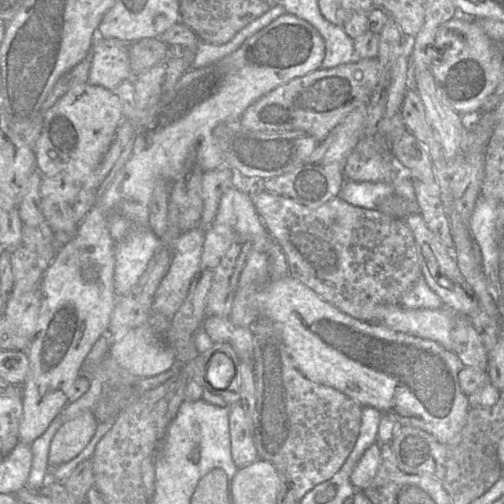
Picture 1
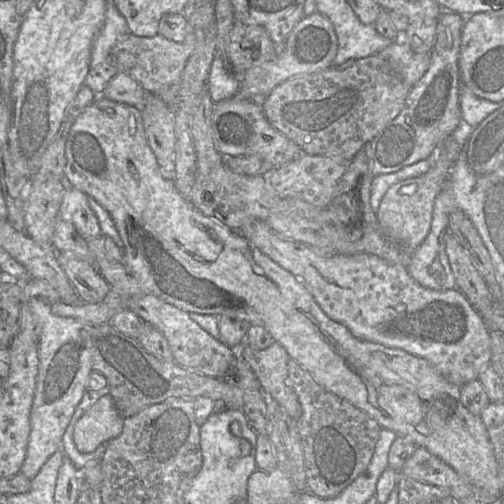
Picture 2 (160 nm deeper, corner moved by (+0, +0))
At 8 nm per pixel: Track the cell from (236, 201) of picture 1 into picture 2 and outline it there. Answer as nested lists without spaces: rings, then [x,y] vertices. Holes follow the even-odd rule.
[[[250,220],[245,223],[239,231],[253,246],[258,248],[265,255],[270,257],[273,261],[279,264],[282,268],[292,273],[295,277],[301,280],[309,292],[312,294],[321,309],[333,320],[346,326],[357,338],[378,343],[390,348],[402,349],[408,353],[414,354],[421,358],[424,358],[430,362],[446,379],[452,384],[459,386],[465,383],[478,379],[481,370],[490,364],[491,360],[491,340],[489,335],[489,329],[484,323],[482,317],[473,308],[466,296],[458,289],[452,288],[448,290],[436,291],[425,288],[416,282],[408,272],[408,266],[400,264],[390,263],[378,256],[360,253],[354,255],[323,255],[309,246],[287,239],[277,233],[275,233],[266,223],[260,220]]]

